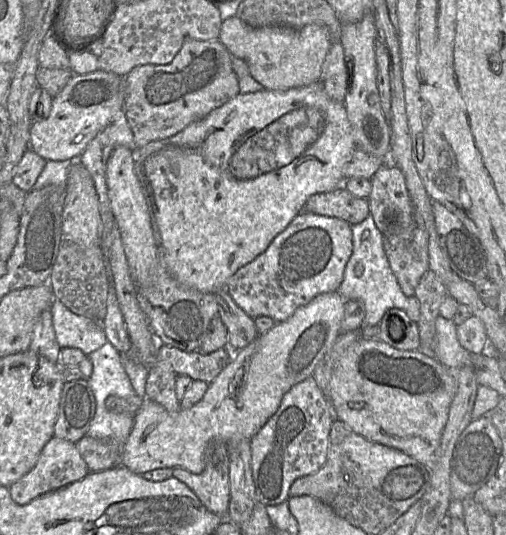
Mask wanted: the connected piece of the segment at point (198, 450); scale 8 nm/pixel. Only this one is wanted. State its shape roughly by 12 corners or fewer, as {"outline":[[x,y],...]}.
{"outline":[[337,291],[234,353],[201,401],[145,398],[120,465],[200,474],[250,441],[341,334]]}

